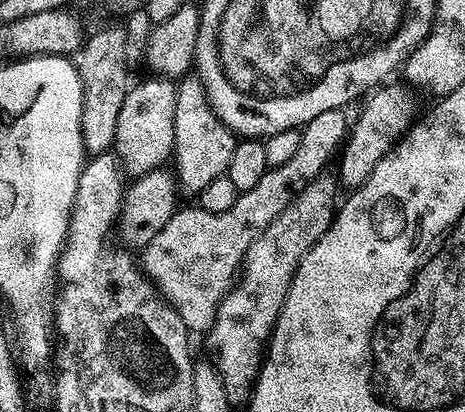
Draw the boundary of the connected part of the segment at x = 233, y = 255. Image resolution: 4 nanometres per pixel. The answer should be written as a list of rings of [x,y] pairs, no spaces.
[[[340,108],[324,110],[324,114],[316,114],[312,122],[303,124],[300,129],[302,133],[300,150],[296,150],[296,154],[289,162],[284,162],[284,166],[267,168],[264,178],[260,178],[260,182],[256,182],[252,190],[243,192],[236,198],[236,206],[224,210],[224,214],[212,214],[197,206],[179,207],[172,218],[168,218],[168,226],[164,226],[164,230],[160,230],[160,234],[156,234],[156,238],[152,238],[152,242],[148,242],[141,249],[140,262],[146,274],[158,285],[162,295],[177,310],[184,326],[191,333],[209,333],[210,328],[216,322],[218,307],[239,279],[246,255],[252,244],[256,242],[256,238],[260,238],[260,234],[268,230],[271,222],[293,202],[298,193],[303,192],[308,185],[321,177],[329,164],[331,167],[332,161],[339,155],[340,149],[348,139],[346,114]]]

